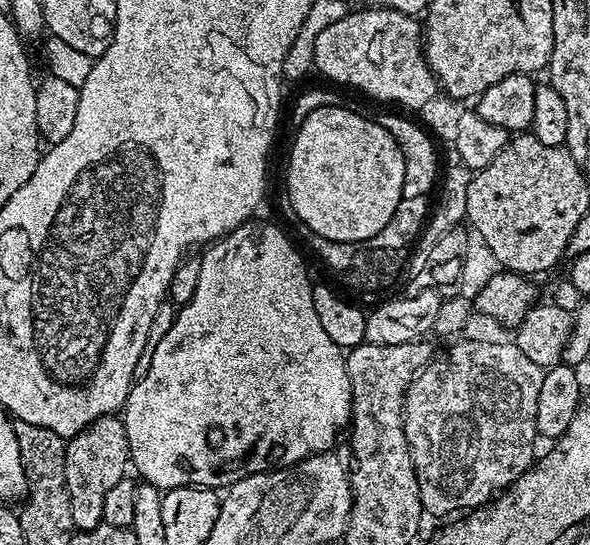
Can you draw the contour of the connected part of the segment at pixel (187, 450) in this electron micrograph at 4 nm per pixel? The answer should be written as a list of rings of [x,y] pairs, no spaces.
[[[247,222],[232,230],[220,240],[215,240],[200,256],[200,280],[196,282],[196,292],[187,304],[177,309],[178,317],[170,324],[170,329],[162,337],[153,341],[148,352],[148,363],[144,371],[135,379],[124,409],[124,423],[130,447],[129,463],[142,475],[145,483],[159,490],[183,488],[185,484],[210,486],[215,482],[218,472],[226,468],[226,464],[239,464],[250,472],[269,472],[276,468],[288,468],[308,455],[327,451],[330,443],[338,436],[338,431],[347,427],[350,419],[350,379],[346,369],[346,358],[343,349],[328,338],[324,326],[320,326],[320,318],[316,314],[316,306],[312,306],[314,284],[306,273],[306,264],[300,253],[294,249],[295,241],[285,236],[274,224],[254,224]]]

